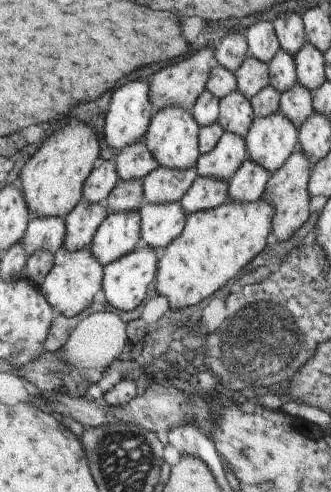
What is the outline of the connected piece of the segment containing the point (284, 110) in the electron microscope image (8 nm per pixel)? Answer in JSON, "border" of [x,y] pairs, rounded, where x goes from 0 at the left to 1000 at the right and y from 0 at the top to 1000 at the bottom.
{"border":[[[894,165],[882,179],[870,179],[870,187],[849,191],[843,226],[903,262],[943,236],[949,220],[943,207],[946,187],[931,179],[912,179]]]}

